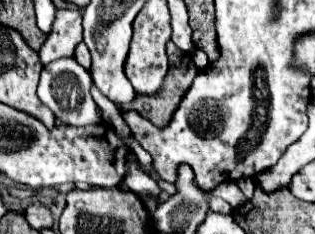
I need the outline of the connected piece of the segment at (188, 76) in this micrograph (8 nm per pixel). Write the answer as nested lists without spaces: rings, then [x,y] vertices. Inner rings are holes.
[[[171,40],[167,42],[167,56],[169,56],[169,72],[165,76],[161,90],[153,96],[137,94],[133,102],[129,102],[129,108],[143,114],[155,126],[167,126],[171,114],[175,112],[175,106],[179,106],[183,94],[191,86],[191,80],[199,72],[197,66],[193,64],[191,54],[179,50]]]

